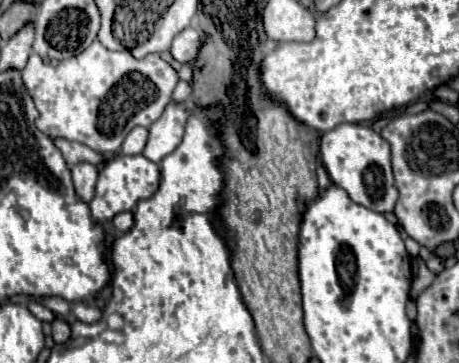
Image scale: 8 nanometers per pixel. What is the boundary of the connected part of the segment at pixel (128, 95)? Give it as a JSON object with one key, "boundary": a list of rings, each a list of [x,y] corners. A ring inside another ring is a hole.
{"boundary":[[[93,41],[83,53],[71,59],[63,59],[57,65],[45,65],[37,53],[31,53],[21,75],[39,111],[39,119],[35,121],[35,125],[51,139],[63,137],[69,141],[77,141],[91,147],[93,151],[99,151],[101,155],[117,153],[123,139],[133,127],[151,127],[161,117],[165,105],[171,101],[171,93],[179,81],[179,75],[173,71],[173,67],[165,63],[157,53],[135,59],[129,51],[109,51],[99,41]]]}

